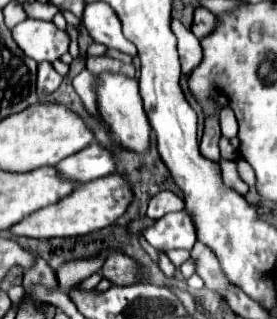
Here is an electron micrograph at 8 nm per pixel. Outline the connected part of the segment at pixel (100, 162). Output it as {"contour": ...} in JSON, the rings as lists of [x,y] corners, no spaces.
{"contour":[[[92,143],[86,149],[62,159],[56,169],[70,181],[86,183],[114,173],[116,167],[118,167],[118,159],[114,151],[106,149],[100,143]]]}

